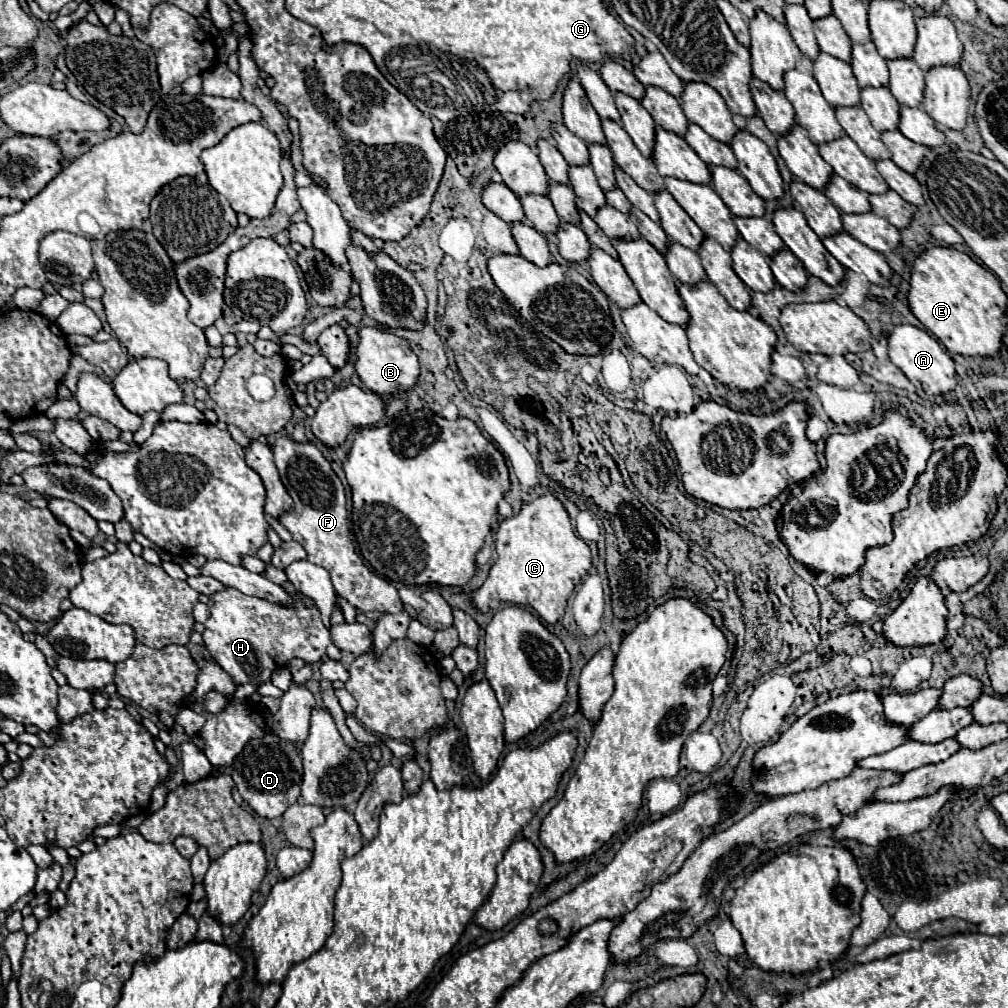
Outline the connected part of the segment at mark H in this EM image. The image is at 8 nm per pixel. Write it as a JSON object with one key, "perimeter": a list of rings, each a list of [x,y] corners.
{"perimeter":[[[290,581],[282,587],[294,597],[292,605],[278,605],[258,597],[240,597],[236,589],[216,591],[208,601],[210,617],[202,633],[206,649],[238,685],[270,681],[272,671],[284,667],[292,657],[316,663],[326,655],[326,647],[332,643],[316,601],[298,593]]]}

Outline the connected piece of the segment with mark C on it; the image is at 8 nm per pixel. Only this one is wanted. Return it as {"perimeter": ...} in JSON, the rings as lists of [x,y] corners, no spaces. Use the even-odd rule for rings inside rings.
{"perimeter":[[[552,493],[524,503],[518,515],[500,523],[496,551],[498,559],[486,583],[474,591],[474,605],[480,611],[488,611],[492,599],[502,599],[520,607],[532,607],[546,623],[556,623],[564,615],[570,593],[592,567],[590,547],[576,535],[568,511]]]}

